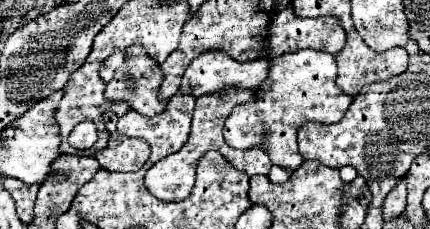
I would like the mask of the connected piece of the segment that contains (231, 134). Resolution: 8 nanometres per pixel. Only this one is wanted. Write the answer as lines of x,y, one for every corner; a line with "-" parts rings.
298,50
270,60
270,66
272,70
264,80
264,86
254,92
254,102
234,106
230,112
230,118
224,126
224,138
232,148
262,148
270,156
272,164
294,172
304,162
296,142
298,128
304,122
340,122
354,98
336,86
336,62
332,54
318,50

